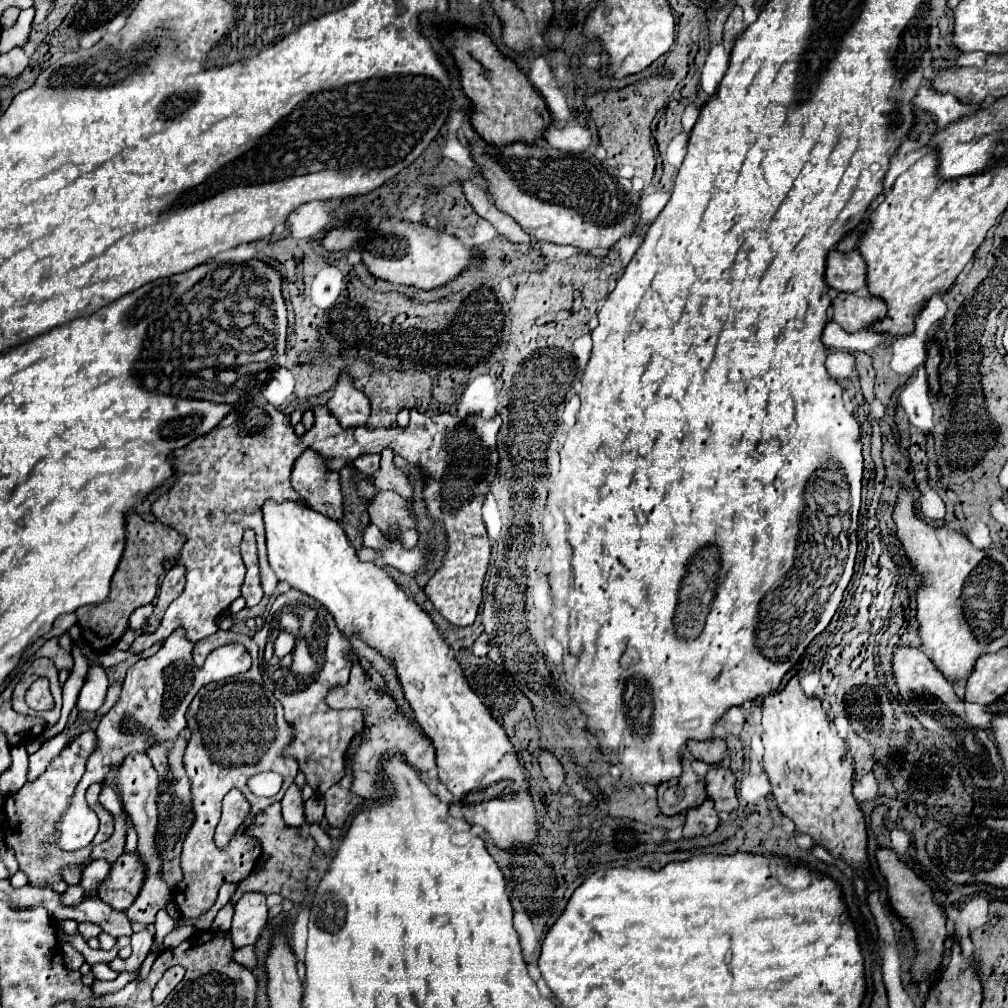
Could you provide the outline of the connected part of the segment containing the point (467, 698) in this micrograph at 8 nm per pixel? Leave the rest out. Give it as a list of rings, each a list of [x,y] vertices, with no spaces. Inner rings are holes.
[[[268,500],[268,502],[264,502],[264,506],[262,506],[262,514],[264,514],[264,526],[266,526],[268,562],[270,562],[270,568],[276,572],[278,580],[286,580],[292,588],[296,588],[296,590],[300,590],[300,592],[304,592],[304,594],[316,598],[320,604],[324,604],[324,606],[328,608],[328,612],[334,616],[334,620],[336,620],[336,624],[338,624],[340,630],[344,630],[346,626],[354,626],[354,630],[360,634],[362,640],[366,640],[372,648],[376,648],[376,650],[382,652],[388,660],[392,660],[392,664],[394,664],[394,668],[396,668],[396,674],[398,674],[398,680],[400,680],[400,684],[402,684],[402,688],[404,688],[404,696],[406,696],[406,700],[410,702],[410,706],[412,706],[412,710],[414,710],[414,714],[416,714],[418,724],[422,726],[422,730],[426,732],[426,736],[432,740],[432,744],[434,744],[434,748],[436,748],[436,766],[438,766],[440,782],[442,782],[442,784],[448,788],[448,792],[452,794],[452,804],[456,804],[456,806],[462,808],[464,820],[466,820],[468,824],[472,824],[472,826],[482,826],[482,828],[490,834],[490,838],[496,842],[496,846],[502,848],[502,850],[512,850],[512,848],[516,848],[516,846],[532,846],[532,844],[536,844],[536,838],[538,838],[536,810],[534,810],[534,802],[532,802],[532,796],[530,796],[530,790],[528,790],[528,788],[530,788],[528,776],[526,776],[526,772],[524,772],[524,766],[520,764],[520,754],[518,754],[516,746],[512,744],[510,736],[506,734],[504,726],[490,714],[490,710],[486,708],[486,704],[484,704],[484,702],[478,698],[478,694],[470,688],[470,684],[468,684],[468,680],[466,680],[466,676],[464,676],[460,664],[458,664],[454,658],[450,658],[450,654],[448,654],[448,644],[440,638],[440,634],[438,634],[434,622],[430,620],[430,616],[428,616],[426,612],[422,612],[422,608],[420,608],[414,600],[408,600],[408,598],[404,596],[404,592],[402,592],[402,590],[394,584],[394,580],[384,572],[384,568],[376,566],[374,562],[362,562],[362,560],[358,560],[358,554],[356,554],[354,546],[350,544],[350,540],[346,538],[346,534],[344,534],[344,530],[340,528],[338,522],[332,522],[330,518],[322,516],[320,512],[314,512],[310,506],[306,506],[306,504],[302,504],[302,502],[280,502],[280,504],[278,504],[278,502]],[[502,780],[512,782],[512,784],[506,784],[506,788],[502,790],[502,794],[498,794],[496,798],[488,796],[486,790],[490,790],[496,782],[502,782]]]

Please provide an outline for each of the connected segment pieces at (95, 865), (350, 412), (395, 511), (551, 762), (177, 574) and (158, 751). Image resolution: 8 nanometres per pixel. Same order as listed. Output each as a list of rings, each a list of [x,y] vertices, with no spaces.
[[[103,859],[92,862],[84,870],[79,886],[84,888],[86,891],[97,889],[98,886],[105,880],[109,869],[109,863]]]
[[[340,372],[334,396],[328,400],[330,412],[338,418],[342,428],[366,424],[370,418],[370,400],[364,390],[358,390],[348,372]]]
[[[380,491],[368,508],[370,522],[388,538],[398,540],[404,548],[414,548],[418,542],[416,522],[408,514],[407,501],[393,491]]]
[[[544,752],[544,754],[538,758],[538,764],[540,764],[540,768],[542,768],[544,776],[546,776],[546,782],[548,782],[550,790],[552,790],[552,792],[558,792],[560,786],[564,784],[564,778],[566,778],[562,764],[560,764],[550,752]]]
[[[176,564],[164,576],[164,580],[160,584],[160,594],[158,594],[158,602],[154,606],[154,612],[148,618],[146,626],[142,626],[140,632],[154,632],[160,626],[160,618],[164,616],[164,610],[182,594],[182,590],[184,590],[184,566]]]
[[[152,744],[152,748],[148,750],[148,756],[156,768],[156,772],[160,774],[160,780],[166,778],[166,774],[170,772],[170,766],[168,766],[168,750],[164,744]]]

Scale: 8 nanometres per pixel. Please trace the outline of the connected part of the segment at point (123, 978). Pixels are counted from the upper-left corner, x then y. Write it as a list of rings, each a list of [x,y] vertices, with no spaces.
[[[132,972],[132,974],[118,974],[118,978],[112,980],[112,982],[94,980],[92,992],[96,992],[96,994],[110,994],[110,992],[116,992],[116,990],[120,990],[126,982],[132,982],[134,978],[136,978],[136,972]]]

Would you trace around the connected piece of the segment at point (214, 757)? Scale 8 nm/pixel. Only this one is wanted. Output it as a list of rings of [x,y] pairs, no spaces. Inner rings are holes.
[[[218,630],[216,634],[208,636],[208,638],[202,638],[196,648],[194,648],[194,662],[198,666],[204,664],[206,656],[216,650],[218,646],[224,646],[224,644],[242,644],[248,648],[250,656],[252,656],[252,672],[250,674],[244,674],[240,680],[232,680],[230,682],[230,688],[220,688],[220,686],[204,686],[200,688],[200,692],[196,694],[196,698],[192,700],[188,712],[186,712],[186,718],[188,718],[188,728],[192,730],[192,738],[188,740],[188,748],[186,748],[186,754],[184,754],[184,766],[186,766],[186,772],[190,776],[190,782],[192,782],[192,808],[194,808],[194,822],[184,838],[184,848],[182,848],[182,870],[184,870],[184,882],[176,888],[176,894],[174,894],[174,902],[178,906],[178,910],[182,912],[182,918],[184,920],[192,920],[192,918],[198,918],[202,914],[206,914],[214,902],[216,902],[216,894],[220,890],[220,886],[224,882],[240,882],[244,880],[252,868],[256,866],[256,862],[260,860],[262,856],[262,846],[260,846],[260,840],[258,838],[252,838],[252,836],[246,836],[246,828],[240,826],[236,836],[230,840],[230,844],[224,848],[224,850],[218,850],[214,846],[214,830],[218,826],[218,820],[220,820],[220,812],[222,812],[222,798],[224,794],[230,790],[230,788],[238,788],[244,792],[244,796],[248,798],[248,802],[252,804],[252,812],[246,820],[252,818],[254,822],[254,816],[264,812],[270,804],[274,802],[280,802],[286,788],[294,782],[296,774],[298,774],[298,766],[296,766],[296,760],[294,758],[288,758],[284,756],[284,750],[288,748],[288,742],[292,740],[292,726],[288,726],[288,720],[284,718],[282,714],[282,706],[280,702],[276,700],[276,696],[272,694],[270,688],[266,688],[264,680],[262,680],[262,672],[258,668],[258,646],[252,642],[250,636],[244,636],[244,634],[236,634],[232,630]],[[260,772],[278,772],[284,776],[284,784],[280,788],[280,792],[274,796],[274,798],[260,798],[256,794],[250,792],[248,788],[248,778],[260,774]]]

